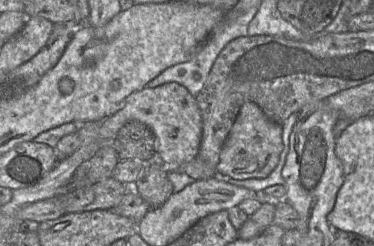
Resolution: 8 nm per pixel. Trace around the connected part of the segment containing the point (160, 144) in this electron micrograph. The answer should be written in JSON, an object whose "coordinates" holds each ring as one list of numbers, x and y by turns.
{"coordinates":[[166,83,155,88,144,87,130,94,119,110,104,119,100,125,100,138,113,141,121,127,128,121,144,123,156,138,156,160,164,167,177,168,198,156,202,138,200,110,188,90,178,83]]}

